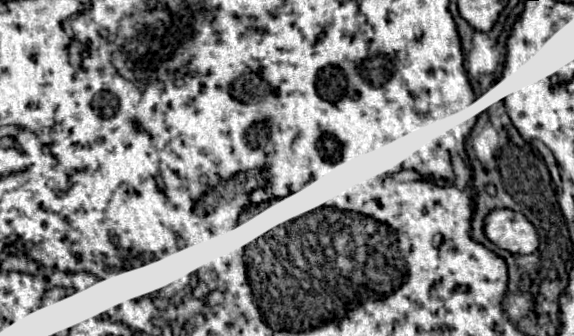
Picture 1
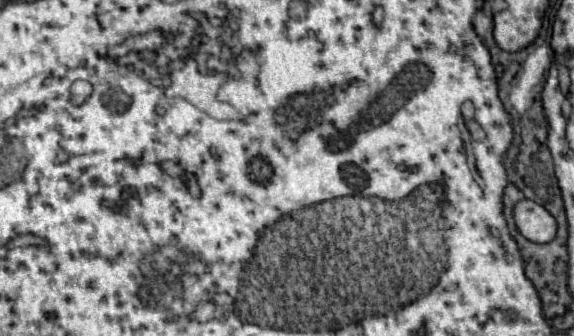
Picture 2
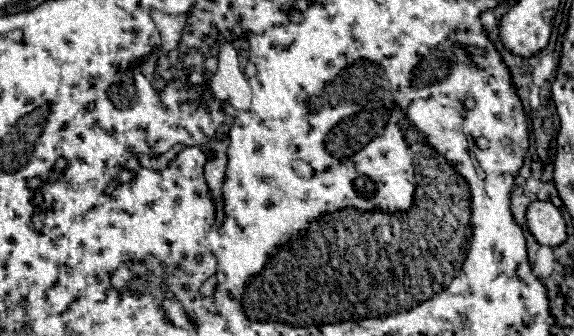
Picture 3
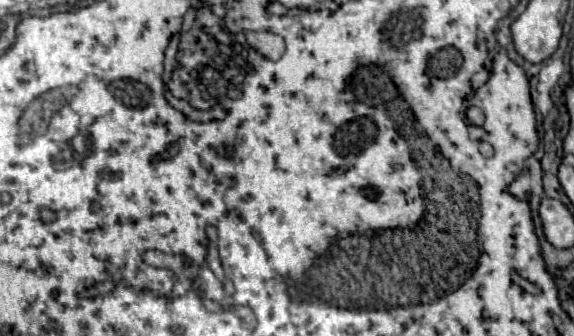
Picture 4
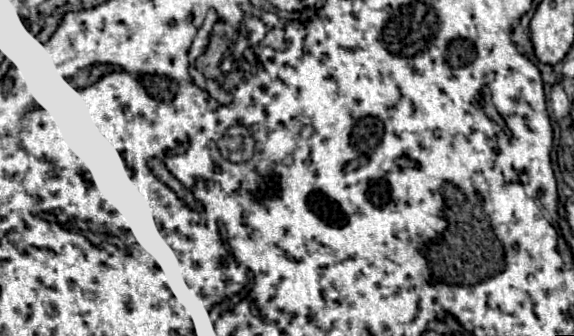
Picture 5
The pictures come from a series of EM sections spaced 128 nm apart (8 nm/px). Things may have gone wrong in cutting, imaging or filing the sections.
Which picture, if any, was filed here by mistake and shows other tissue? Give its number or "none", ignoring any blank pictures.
none

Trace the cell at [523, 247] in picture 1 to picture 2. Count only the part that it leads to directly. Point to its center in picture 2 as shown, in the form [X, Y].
[535, 222]

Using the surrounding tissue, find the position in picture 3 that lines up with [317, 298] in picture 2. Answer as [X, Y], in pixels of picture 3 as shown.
[317, 298]

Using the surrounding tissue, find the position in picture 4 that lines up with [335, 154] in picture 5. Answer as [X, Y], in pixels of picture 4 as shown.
[325, 160]

